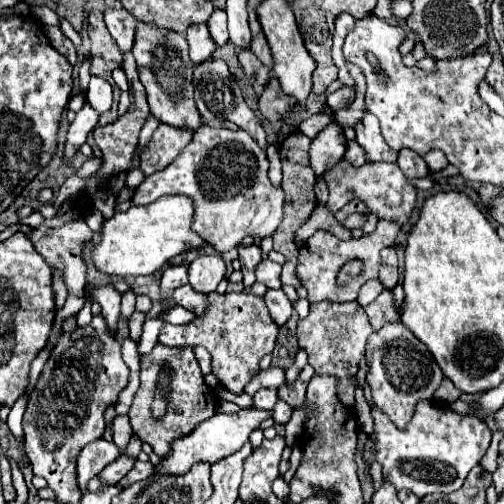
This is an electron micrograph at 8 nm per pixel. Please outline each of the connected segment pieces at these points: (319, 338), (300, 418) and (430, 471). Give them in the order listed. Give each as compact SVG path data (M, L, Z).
M315 302L311 304L309 316L297 324L297 342L299 348L307 352L309 366L315 374L333 374L339 378L339 396L343 396L343 404L355 404L357 364L365 356L365 344L371 334L373 328L359 302Z
M295 408L291 420L285 424L285 440L287 440L289 448L295 448L295 440L301 438L303 422L305 422L305 410L303 408Z
M419 400L405 428L397 428L375 404L371 408L371 414L373 414L373 432L365 440L363 462L367 466L371 466L373 462L379 462L383 466L383 478L389 480L395 486L395 490L411 490L417 498L423 498L433 492L449 494L459 490L469 470L479 464L479 460L483 458L483 454L491 444L491 430L485 422L457 414L435 400Z

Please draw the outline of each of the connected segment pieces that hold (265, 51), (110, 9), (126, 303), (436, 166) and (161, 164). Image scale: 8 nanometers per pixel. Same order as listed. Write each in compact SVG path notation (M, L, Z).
M249 4L249 24L251 24L251 32L253 32L253 38L251 38L251 50L253 54L271 70L273 68L273 56L271 56L271 48L265 40L265 34L261 30L261 24L257 22L257 14L255 14L255 6Z
M107 6L103 10L105 16L105 24L111 32L111 36L115 38L115 42L119 44L121 52L131 50L133 44L133 34L135 34L135 18L131 16L131 12L127 12L125 8L117 8L117 6Z
M129 290L121 298L121 316L129 318L129 316L133 316L133 312L135 312L135 294Z
M431 150L431 152L427 152L425 154L425 162L429 164L429 170L431 172L439 172L439 170L443 170L443 168L447 168L447 158L445 158L445 154L441 152L441 150Z
M159 124L151 142L141 152L139 168L143 170L143 174L149 176L153 172L167 168L175 160L175 154L179 154L183 146L187 146L191 136L193 132L187 128L171 128L169 124Z

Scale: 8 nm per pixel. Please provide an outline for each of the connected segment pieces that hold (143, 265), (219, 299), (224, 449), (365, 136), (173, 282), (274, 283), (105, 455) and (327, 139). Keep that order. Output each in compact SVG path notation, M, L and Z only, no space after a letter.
M165 196L155 200L153 204L147 206L131 206L125 212L115 212L113 218L103 222L101 228L101 242L93 244L93 264L99 272L109 274L109 276L149 276L159 272L173 256L181 254L183 250L191 248L201 248L205 246L205 242L191 230L191 216L193 216L193 204L187 196Z
M211 292L211 300L209 300L209 308L205 310L205 314L201 314L199 318L195 318L191 324L185 326L173 326L173 324L165 324L161 330L161 344L165 346L185 346L185 344L201 344L205 346L211 356L213 356L213 374L217 376L219 382L223 382L223 386L229 392L243 392L243 388L259 374L259 362L265 354L273 352L275 344L273 340L277 338L279 328L275 324L275 320L271 318L263 298L259 296L251 296L251 294L217 294Z
M243 408L243 410L235 412L235 414L215 414L211 420L207 420L207 424L201 424L189 436L181 436L181 438L177 438L173 442L171 452L165 458L161 458L161 462L157 464L157 468L153 472L153 478L159 476L159 474L161 476L181 476L181 474L185 474L199 460L209 462L209 464L215 464L215 462L227 458L229 454L237 452L247 442L249 434L255 428L259 428L259 424L265 418L269 418L269 416L271 416L271 412L257 410L257 408L253 408L253 410Z
M365 110L363 118L353 128L357 132L355 140L365 150L365 158L369 164L397 160L397 152L385 144L383 136L379 132L379 120L375 120L375 116L369 114L369 110Z
M181 264L181 266L169 266L165 272L163 272L163 278L161 278L161 304L163 306L169 306L171 302L167 298L171 298L171 292L173 288L179 288L183 284L187 284L187 266Z
M261 260L255 268L257 282L265 284L267 288L281 288L281 264L267 260Z
M103 438L87 444L77 456L77 484L81 492L85 492L89 480L97 476L105 466L109 466L117 456L119 448L113 442L105 442Z
M331 122L325 130L321 130L313 138L311 150L309 150L309 162L317 176L323 176L329 168L333 168L337 162L343 160L345 142L347 140L337 122Z

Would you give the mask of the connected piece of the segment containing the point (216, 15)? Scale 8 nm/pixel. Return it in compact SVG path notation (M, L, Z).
M215 8L215 12L213 12L211 18L207 20L207 26L209 26L211 38L213 38L219 46L229 40L229 34L227 34L227 14L225 14L225 10Z

